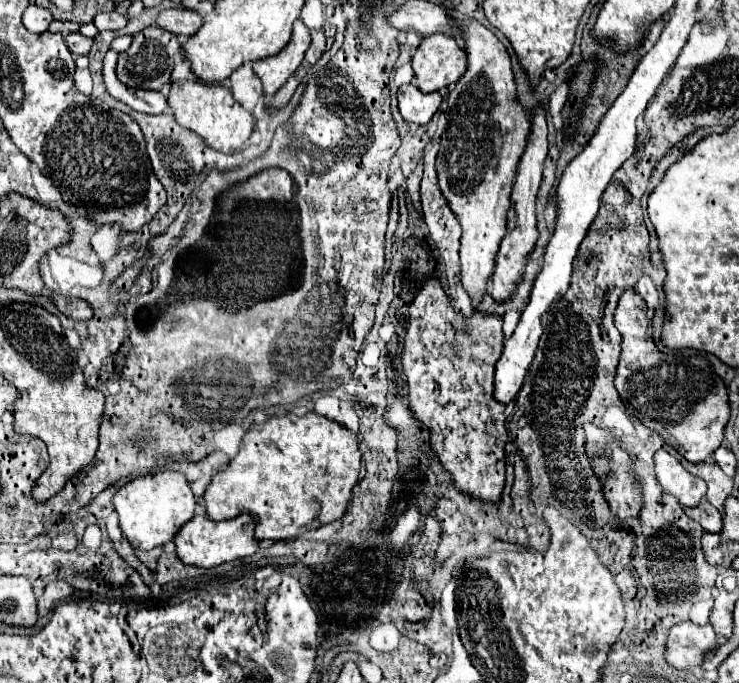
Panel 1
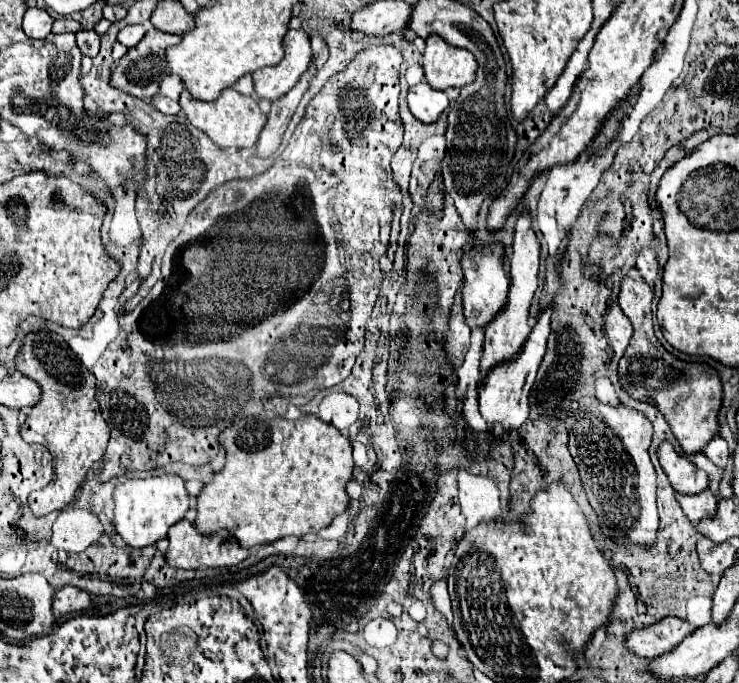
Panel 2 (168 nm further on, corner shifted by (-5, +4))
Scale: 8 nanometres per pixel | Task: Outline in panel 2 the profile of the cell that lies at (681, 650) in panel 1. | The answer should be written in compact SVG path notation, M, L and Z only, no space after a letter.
M665 617L657 625L651 625L651 627L639 629L639 631L631 631L627 635L627 647L639 657L655 659L659 655L673 651L693 631L695 631L695 627L683 619Z

